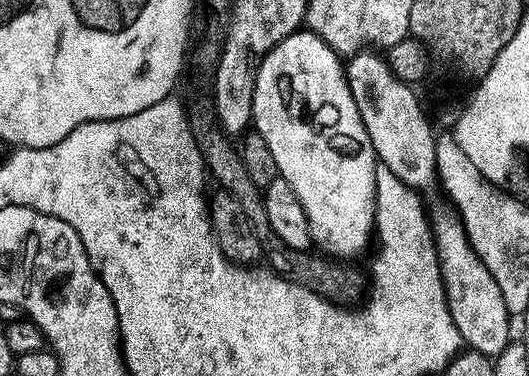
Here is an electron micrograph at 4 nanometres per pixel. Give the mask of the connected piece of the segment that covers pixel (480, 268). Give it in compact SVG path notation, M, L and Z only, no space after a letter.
M446 208L432 214L431 224L448 311L459 329L464 344L480 355L496 359L511 342L511 314L500 285L478 253L473 250L460 216L452 208Z

